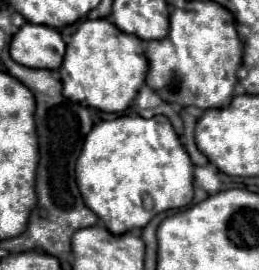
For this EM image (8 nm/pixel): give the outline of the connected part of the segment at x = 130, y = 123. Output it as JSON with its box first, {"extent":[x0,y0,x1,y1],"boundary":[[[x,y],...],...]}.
{"extent":[76,116,194,234],"boundary":[[[120,116],[114,120],[98,122],[86,136],[82,154],[76,162],[76,182],[84,202],[112,234],[144,228],[156,214],[188,206],[194,196],[192,180],[194,164],[166,116],[154,116],[148,120],[142,116]]]}

